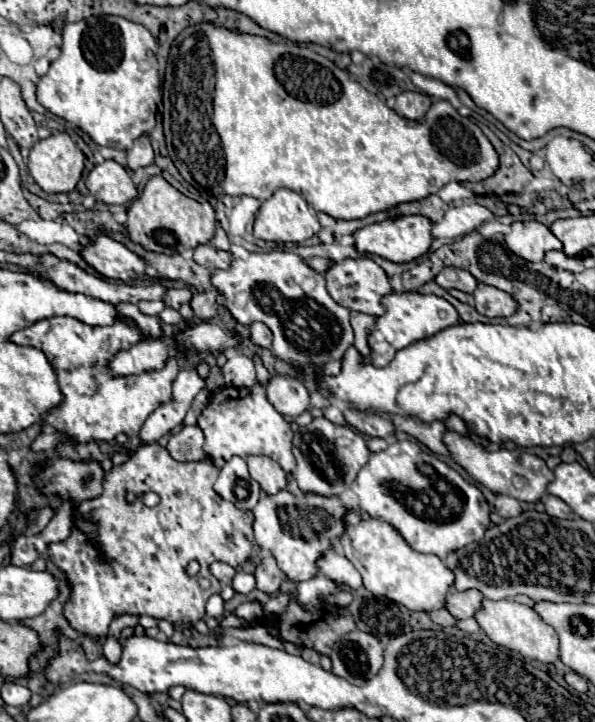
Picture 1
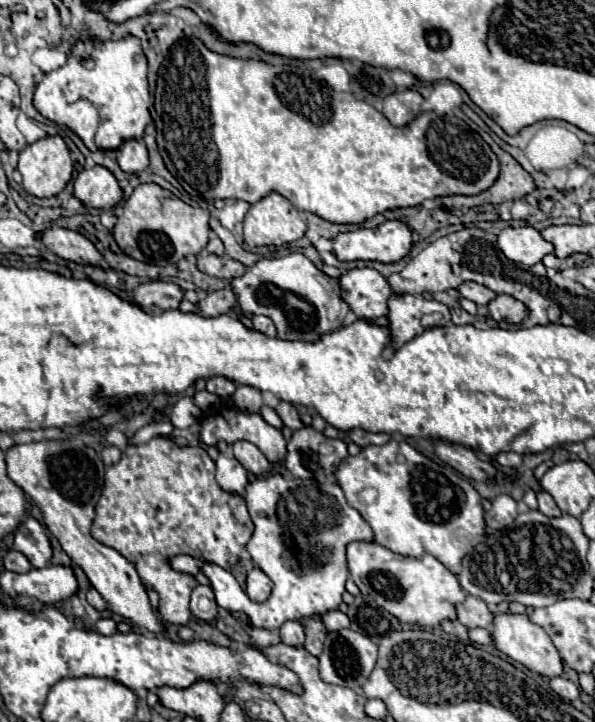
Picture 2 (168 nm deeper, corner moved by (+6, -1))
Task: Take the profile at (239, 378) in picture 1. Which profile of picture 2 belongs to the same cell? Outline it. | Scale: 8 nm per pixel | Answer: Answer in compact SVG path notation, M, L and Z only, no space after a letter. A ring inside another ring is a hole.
M214 375L214 377L210 377L208 383L206 383L206 389L208 389L210 393L220 395L220 397L230 397L230 395L234 395L236 387L238 387L238 385L236 385L232 379L224 377L224 375Z

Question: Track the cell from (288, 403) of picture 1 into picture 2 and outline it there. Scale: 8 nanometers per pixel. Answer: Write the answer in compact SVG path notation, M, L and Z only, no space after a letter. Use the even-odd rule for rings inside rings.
M280 401L274 411L280 415L282 423L284 423L286 427L290 427L292 431L296 431L298 427L302 427L302 421L300 421L300 417L298 417L298 411L296 411L296 407L294 407L292 403Z

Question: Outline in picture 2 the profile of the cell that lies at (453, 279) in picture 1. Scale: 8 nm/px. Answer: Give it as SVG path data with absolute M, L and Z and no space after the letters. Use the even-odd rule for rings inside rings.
M464 281L464 283L458 287L458 293L460 293L462 297L474 301L476 305L486 305L486 303L494 297L494 293L492 293L488 287L478 285L478 283L474 283L474 281Z

